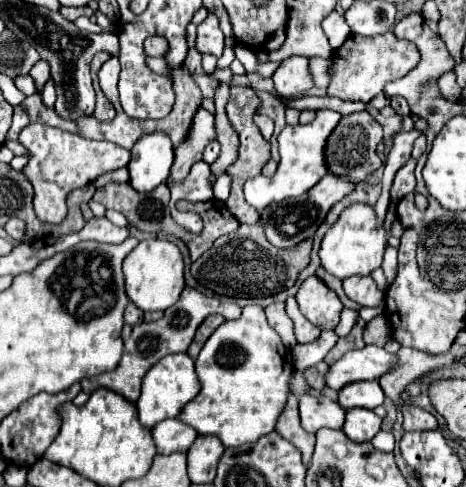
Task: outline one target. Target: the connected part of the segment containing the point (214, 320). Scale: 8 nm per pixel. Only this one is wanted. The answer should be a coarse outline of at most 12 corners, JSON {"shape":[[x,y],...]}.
{"shape":[[210,315],[196,331],[188,355],[198,357],[206,341],[222,323],[222,315]]}

